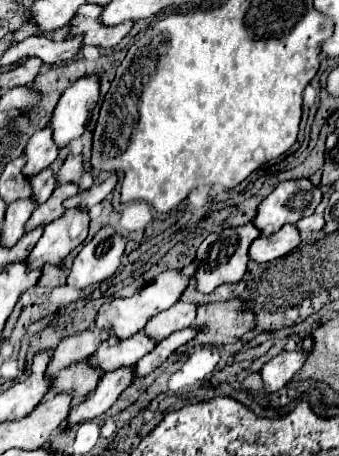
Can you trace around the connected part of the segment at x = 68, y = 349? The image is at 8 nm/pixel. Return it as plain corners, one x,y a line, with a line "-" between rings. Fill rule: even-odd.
84,330
82,334
76,334
76,336
68,336
64,338
58,348
54,350
54,356
48,364
48,370
46,370
46,376
52,378
56,376
60,370
68,368
70,364
76,364
76,362
82,362
86,360
92,352
96,352
96,348
108,340
110,332
104,332
104,330

